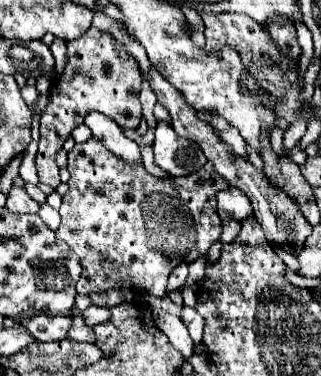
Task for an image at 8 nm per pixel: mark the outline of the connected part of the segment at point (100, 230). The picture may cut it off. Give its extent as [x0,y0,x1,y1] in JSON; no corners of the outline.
[56,137,230,297]

